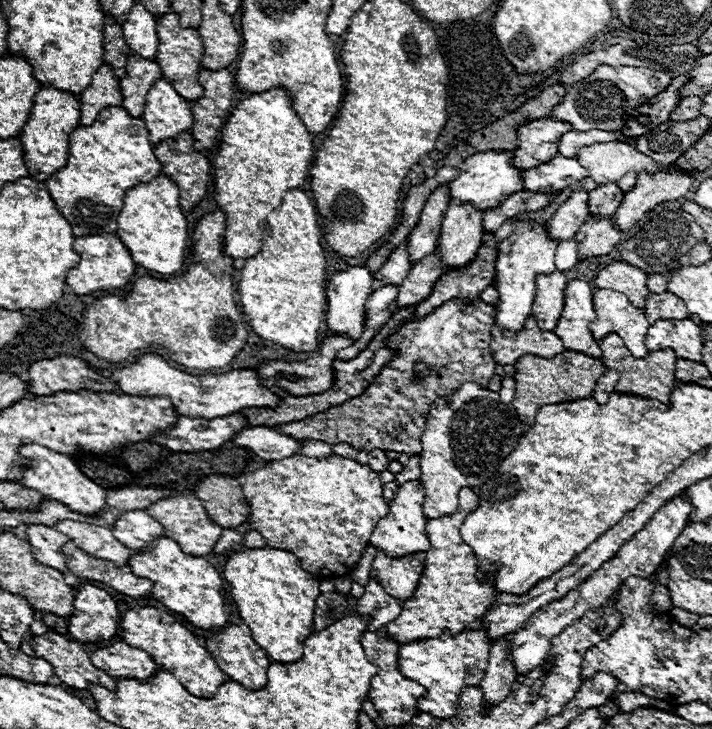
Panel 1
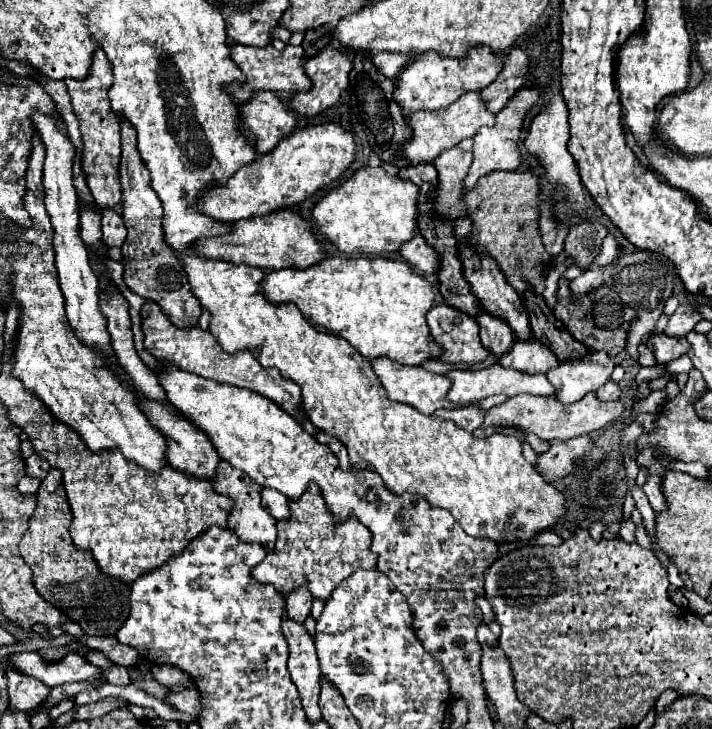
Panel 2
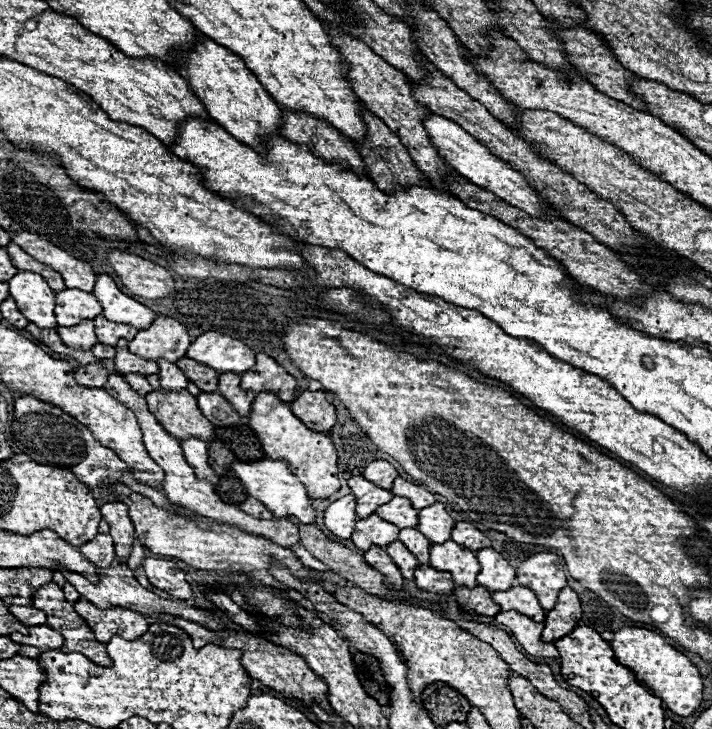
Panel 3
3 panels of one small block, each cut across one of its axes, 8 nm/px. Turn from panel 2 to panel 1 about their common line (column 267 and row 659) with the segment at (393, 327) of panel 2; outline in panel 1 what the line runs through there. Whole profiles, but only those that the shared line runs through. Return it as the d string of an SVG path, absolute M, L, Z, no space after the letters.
M248 548L230 552L224 564L224 580L230 586L240 618L252 630L252 640L276 662L302 658L302 644L312 634L314 602L320 582L300 566L300 560L278 548Z

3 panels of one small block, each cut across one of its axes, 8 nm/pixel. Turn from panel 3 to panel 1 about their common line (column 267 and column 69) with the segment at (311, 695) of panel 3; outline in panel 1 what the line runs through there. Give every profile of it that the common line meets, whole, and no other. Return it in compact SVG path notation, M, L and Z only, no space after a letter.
M48 630L42 636L32 636L28 642L36 656L52 664L54 676L66 686L82 690L88 684L100 684L112 692L116 690L116 680L90 662L90 656L82 650L80 642L68 640L54 630Z

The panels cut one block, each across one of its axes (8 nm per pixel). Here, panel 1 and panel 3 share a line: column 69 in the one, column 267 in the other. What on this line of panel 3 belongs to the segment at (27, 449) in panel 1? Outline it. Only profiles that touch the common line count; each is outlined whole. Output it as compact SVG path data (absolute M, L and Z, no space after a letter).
M260 458L252 462L240 462L236 460L232 464L232 472L240 478L240 482L246 486L248 494L256 500L260 500L276 518L286 518L286 516L296 516L304 524L314 522L314 508L312 500L306 494L306 488L302 486L300 480L288 470L288 464L284 460L272 460L272 458Z

